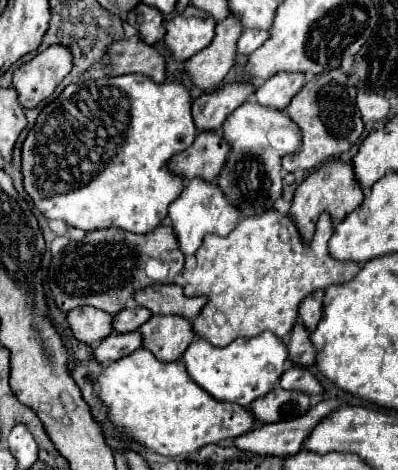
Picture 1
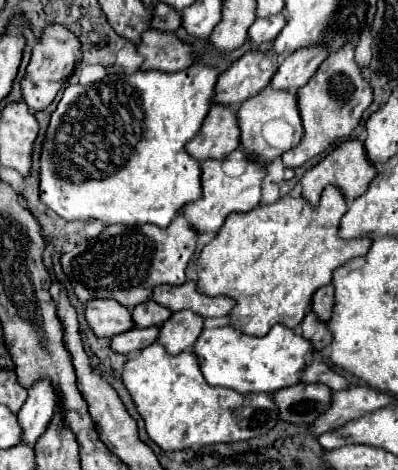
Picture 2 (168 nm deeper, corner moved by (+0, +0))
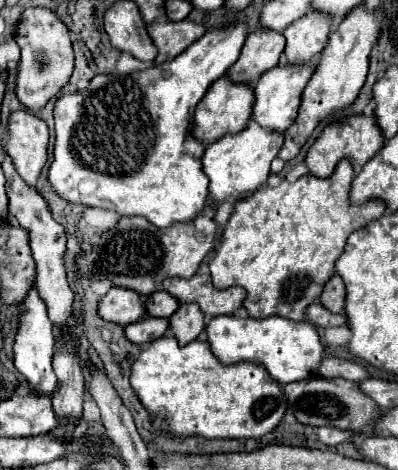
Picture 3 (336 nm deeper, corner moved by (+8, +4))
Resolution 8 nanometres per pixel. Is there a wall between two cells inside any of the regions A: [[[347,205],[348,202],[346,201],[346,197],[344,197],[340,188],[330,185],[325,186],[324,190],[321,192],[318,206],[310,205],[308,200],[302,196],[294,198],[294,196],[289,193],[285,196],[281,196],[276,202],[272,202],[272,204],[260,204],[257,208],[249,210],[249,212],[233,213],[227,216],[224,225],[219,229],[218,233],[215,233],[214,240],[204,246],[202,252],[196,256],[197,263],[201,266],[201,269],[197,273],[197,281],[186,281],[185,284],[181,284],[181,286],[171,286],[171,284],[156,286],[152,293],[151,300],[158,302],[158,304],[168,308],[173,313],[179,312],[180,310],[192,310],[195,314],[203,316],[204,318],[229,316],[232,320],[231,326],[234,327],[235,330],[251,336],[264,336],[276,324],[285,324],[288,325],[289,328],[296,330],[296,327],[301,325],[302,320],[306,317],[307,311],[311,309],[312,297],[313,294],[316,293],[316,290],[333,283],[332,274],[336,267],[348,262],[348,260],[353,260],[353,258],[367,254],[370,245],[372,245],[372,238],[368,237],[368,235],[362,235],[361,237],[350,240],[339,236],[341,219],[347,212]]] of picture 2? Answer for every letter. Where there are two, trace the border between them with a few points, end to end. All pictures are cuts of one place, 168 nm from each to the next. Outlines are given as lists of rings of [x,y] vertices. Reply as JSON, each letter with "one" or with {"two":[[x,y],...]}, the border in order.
{"A":{"two":[[197,281],[197,288],[201,292],[227,295],[234,300],[229,315]]}}

